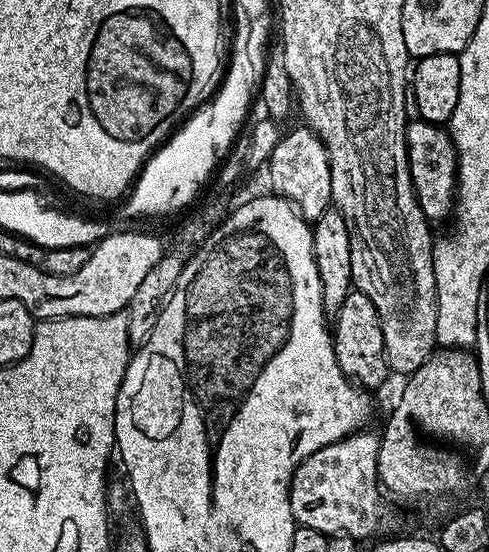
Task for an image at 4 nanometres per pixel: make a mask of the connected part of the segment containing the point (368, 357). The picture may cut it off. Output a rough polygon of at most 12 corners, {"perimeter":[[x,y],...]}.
{"perimeter":[[350,291],[332,330],[350,381],[374,391],[390,376],[379,311]]}

